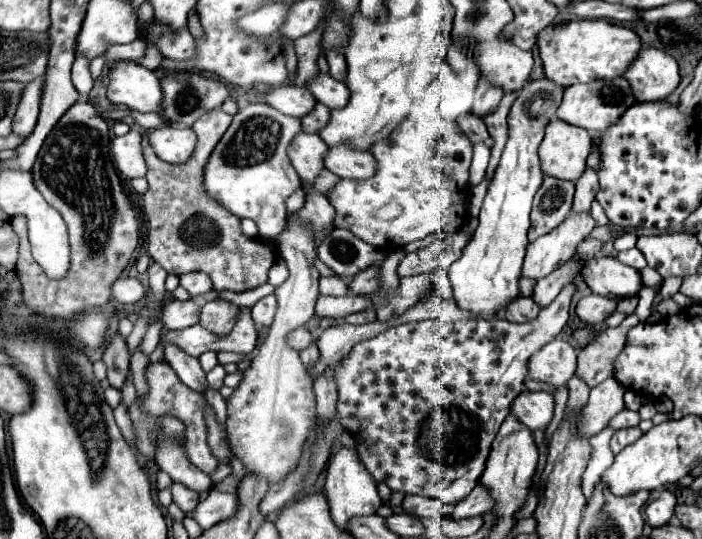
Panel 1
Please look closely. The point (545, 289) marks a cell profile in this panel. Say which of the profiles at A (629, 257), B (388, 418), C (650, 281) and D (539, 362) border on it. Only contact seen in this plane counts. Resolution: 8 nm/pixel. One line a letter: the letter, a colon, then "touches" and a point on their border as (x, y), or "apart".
A: apart
B: touches (558, 293)
C: apart
D: apart

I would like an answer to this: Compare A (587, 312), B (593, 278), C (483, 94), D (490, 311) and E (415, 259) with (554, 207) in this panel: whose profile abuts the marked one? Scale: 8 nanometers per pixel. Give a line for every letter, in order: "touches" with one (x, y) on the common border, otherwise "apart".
A: apart
B: apart
C: apart
D: touches (530, 210)
E: apart

